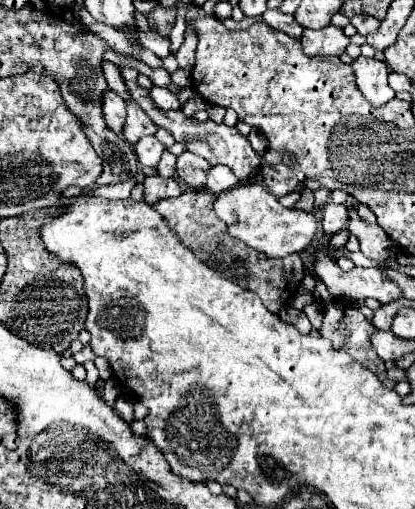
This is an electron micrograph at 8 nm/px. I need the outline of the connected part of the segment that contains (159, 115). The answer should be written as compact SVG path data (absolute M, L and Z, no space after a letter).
M123 67L123 69L121 69L121 75L123 75L123 79L125 79L127 87L129 87L131 97L141 105L141 109L143 109L143 111L155 121L155 125L167 129L167 131L175 137L177 143L185 145L187 151L191 151L191 153L195 153L195 155L207 159L211 165L227 165L227 167L229 167L229 169L231 169L241 181L245 181L245 179L247 179L247 177L249 177L249 175L261 165L261 157L259 157L259 155L253 150L253 147L251 147L249 139L243 137L235 127L227 127L227 125L223 125L223 123L215 123L215 121L211 121L211 119L207 119L205 123L199 123L199 121L195 121L195 119L185 117L181 111L175 111L175 113L163 113L163 111L155 109L155 103L151 101L149 91L137 87L137 83L135 83L135 79L137 79L137 71Z

